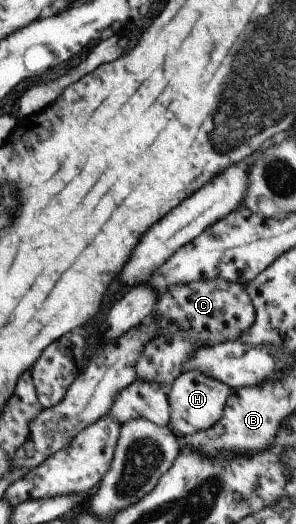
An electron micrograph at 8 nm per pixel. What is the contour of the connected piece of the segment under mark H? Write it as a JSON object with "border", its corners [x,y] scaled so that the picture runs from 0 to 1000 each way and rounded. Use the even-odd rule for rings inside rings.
{"border":[[[632,708],[608,712],[564,744],[574,786],[564,809],[571,821],[584,823],[591,832],[618,836],[655,824],[713,817],[743,800],[774,754],[777,740],[764,733],[713,719],[696,719],[676,710]]]}

